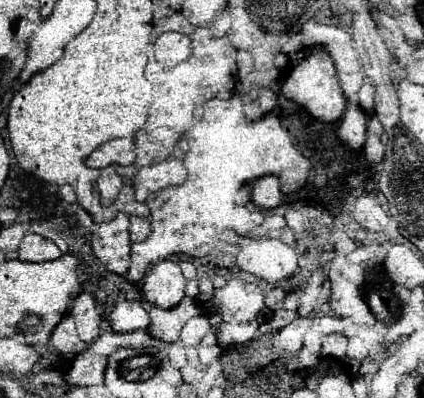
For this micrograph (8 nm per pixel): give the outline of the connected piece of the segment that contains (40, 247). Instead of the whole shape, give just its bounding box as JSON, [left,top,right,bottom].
[17,233,63,263]

